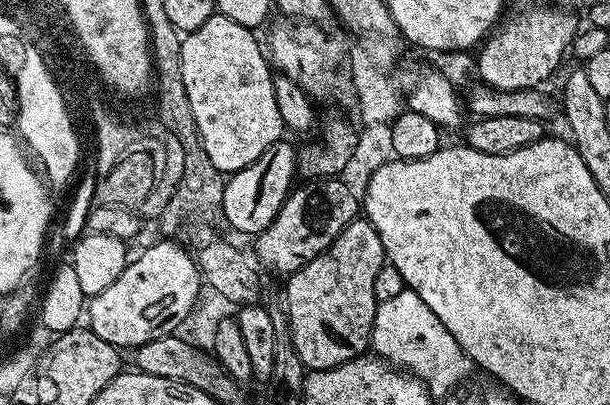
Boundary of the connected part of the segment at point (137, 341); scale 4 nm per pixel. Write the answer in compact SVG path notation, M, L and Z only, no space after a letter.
M166 237L163 243L154 243L147 251L142 251L138 256L127 262L124 273L104 289L104 293L96 293L88 299L88 319L90 315L89 330L96 333L96 337L104 337L112 346L119 349L136 349L148 341L156 341L156 337L174 334L174 330L195 310L203 290L204 280L198 270L198 264L189 250L185 251L180 244L174 243L173 238Z

